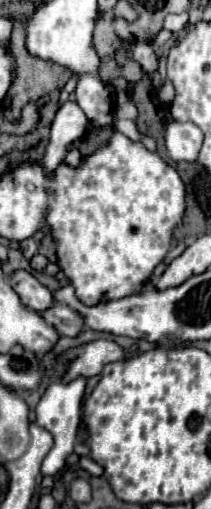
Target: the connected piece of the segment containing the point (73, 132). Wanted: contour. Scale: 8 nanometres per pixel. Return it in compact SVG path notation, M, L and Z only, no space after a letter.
M66 101L58 107L50 129L50 143L44 155L44 167L48 173L62 163L66 157L66 147L84 135L86 125L88 119L76 101Z

